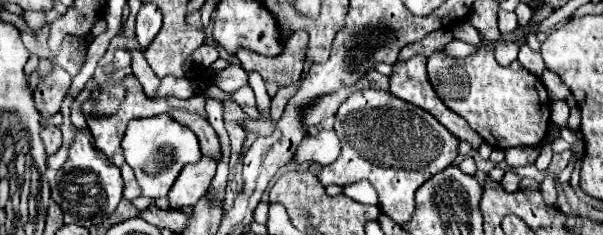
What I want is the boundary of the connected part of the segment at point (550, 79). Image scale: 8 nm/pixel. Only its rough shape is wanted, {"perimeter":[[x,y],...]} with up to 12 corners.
{"perimeter":[[548,69],[542,73],[542,83],[556,99],[570,95],[560,75]]}

